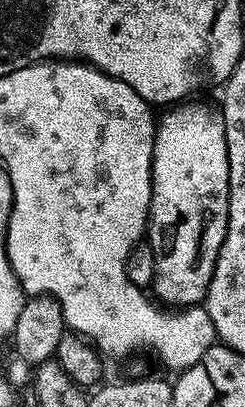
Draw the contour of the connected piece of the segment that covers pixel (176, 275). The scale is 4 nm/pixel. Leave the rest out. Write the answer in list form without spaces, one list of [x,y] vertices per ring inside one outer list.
[[[183,102],[164,111],[167,113],[158,121],[151,167],[151,213],[147,216],[145,233],[146,243],[155,255],[154,299],[180,309],[206,301],[229,218],[229,150],[223,113],[218,107],[191,103],[195,102]]]

